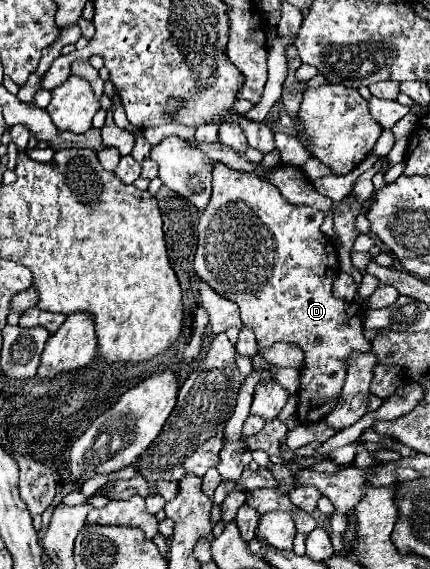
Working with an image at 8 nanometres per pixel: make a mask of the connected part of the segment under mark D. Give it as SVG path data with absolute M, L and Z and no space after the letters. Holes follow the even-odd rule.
M215 163L213 169L213 195L209 199L209 205L205 207L205 211L199 217L199 225L197 225L197 255L195 255L195 273L201 281L205 281L211 289L215 289L217 295L233 301L239 305L239 313L241 313L241 321L245 327L253 327L255 337L257 337L257 345L259 347L271 347L275 343L295 343L305 359L303 359L303 367L301 367L301 377L299 377L299 405L297 405L297 419L303 425L309 423L317 423L321 419L325 419L337 405L339 405L339 397L341 397L341 385L343 385L343 375L347 373L346 360L349 358L351 351L369 351L371 349L371 341L365 339L363 335L363 315L365 315L365 307L357 301L345 301L333 295L331 285L335 275L339 273L339 257L337 257L337 249L333 247L333 243L319 231L319 225L323 223L323 213L319 209L313 207L305 207L305 205L291 205L287 203L287 199L279 193L279 189L263 179L255 179L253 175L243 175L241 171L231 171L229 167L223 167L221 163ZM217 255L221 255L221 267L223 271L219 271L219 275L215 275L217 271Z

